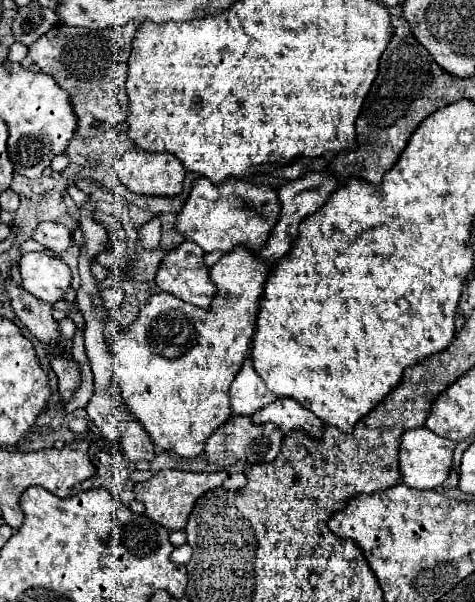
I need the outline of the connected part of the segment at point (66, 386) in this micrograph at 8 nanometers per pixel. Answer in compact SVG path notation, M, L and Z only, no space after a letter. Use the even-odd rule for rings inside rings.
M55 354L51 360L51 366L59 378L61 398L63 398L63 402L69 402L73 398L73 392L81 386L79 364L75 360L65 360L61 354Z

